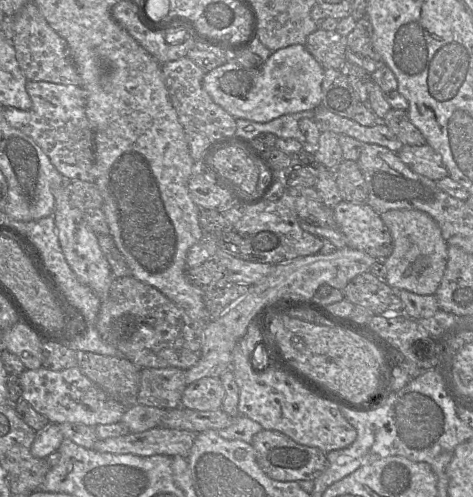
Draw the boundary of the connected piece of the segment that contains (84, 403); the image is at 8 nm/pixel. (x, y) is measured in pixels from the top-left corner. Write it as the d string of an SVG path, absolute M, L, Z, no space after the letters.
M79 366L52 371L44 367L26 369L21 375L23 399L50 423L82 423L95 427L99 424L120 422L127 408L109 396L102 388L92 382Z

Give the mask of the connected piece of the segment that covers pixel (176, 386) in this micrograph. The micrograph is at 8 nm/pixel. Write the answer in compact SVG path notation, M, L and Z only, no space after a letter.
M176 367L141 369L137 402L164 410L180 407L187 386L185 371Z

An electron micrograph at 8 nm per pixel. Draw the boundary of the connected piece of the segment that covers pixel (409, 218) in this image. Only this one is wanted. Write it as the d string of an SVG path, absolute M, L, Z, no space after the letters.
M395 209L381 214L393 239L393 251L385 259L386 282L394 290L408 290L418 295L435 295L442 280L448 245L437 222L417 209Z

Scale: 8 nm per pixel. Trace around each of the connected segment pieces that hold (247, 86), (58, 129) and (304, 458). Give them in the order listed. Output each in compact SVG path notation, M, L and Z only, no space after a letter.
M291 45L272 52L261 67L246 69L228 61L207 72L202 80L212 100L236 119L265 123L286 114L315 110L322 105L322 82L325 69L304 45Z
M28 80L26 91L32 107L27 111L5 108L4 117L9 125L31 137L65 179L95 182L98 170L94 157L94 136L85 113L86 93L83 88Z
M263 429L254 435L251 445L255 450L259 467L268 477L276 481L315 480L328 467L327 453L315 447L301 445L278 431Z

